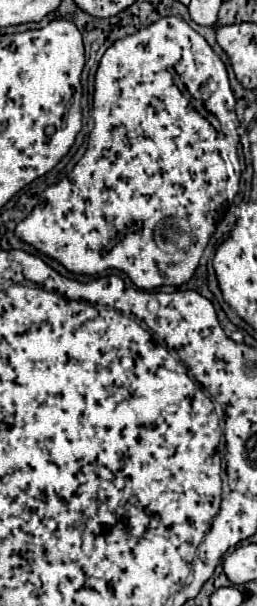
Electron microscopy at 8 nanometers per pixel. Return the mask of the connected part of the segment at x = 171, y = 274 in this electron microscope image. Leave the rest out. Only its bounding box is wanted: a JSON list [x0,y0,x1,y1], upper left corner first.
[16,17,238,289]

